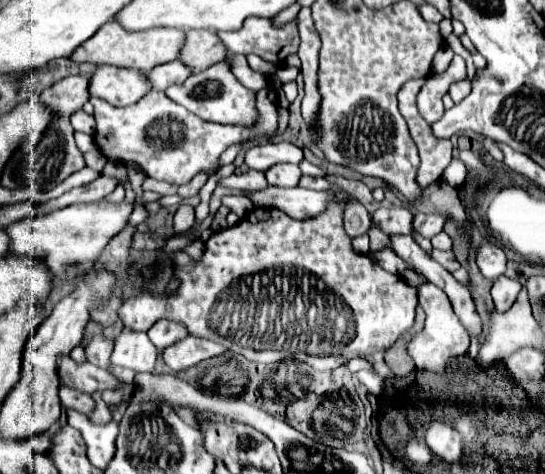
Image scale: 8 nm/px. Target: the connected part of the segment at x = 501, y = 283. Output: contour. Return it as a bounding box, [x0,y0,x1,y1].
[491,276,521,312]

